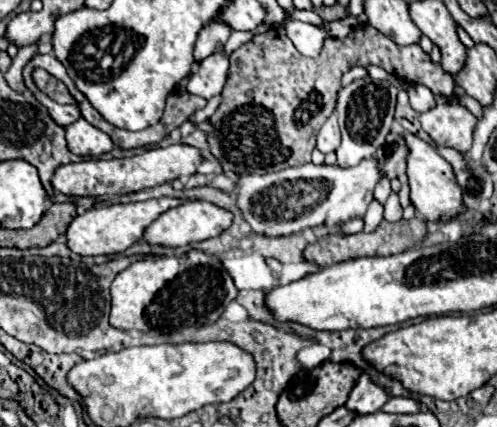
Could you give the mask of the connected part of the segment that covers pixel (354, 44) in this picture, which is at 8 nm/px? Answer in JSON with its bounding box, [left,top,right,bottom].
[208,25,456,175]

